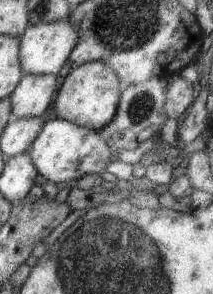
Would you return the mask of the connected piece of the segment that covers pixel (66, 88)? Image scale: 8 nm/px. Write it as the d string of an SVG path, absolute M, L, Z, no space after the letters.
M105 62L82 63L73 67L62 80L53 110L56 117L99 131L114 118L121 88L122 84L116 73Z

